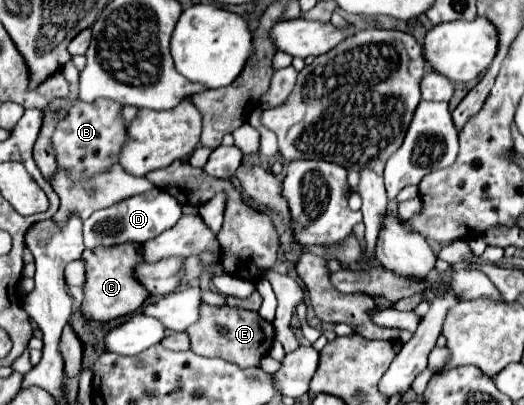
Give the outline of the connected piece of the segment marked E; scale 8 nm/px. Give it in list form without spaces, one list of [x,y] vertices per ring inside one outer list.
[[[201,302],[199,320],[187,330],[191,340],[191,350],[205,358],[221,358],[225,362],[233,362],[239,368],[259,366],[261,358],[269,354],[275,330],[271,322],[265,322],[257,312],[231,308],[231,306],[211,306]]]

